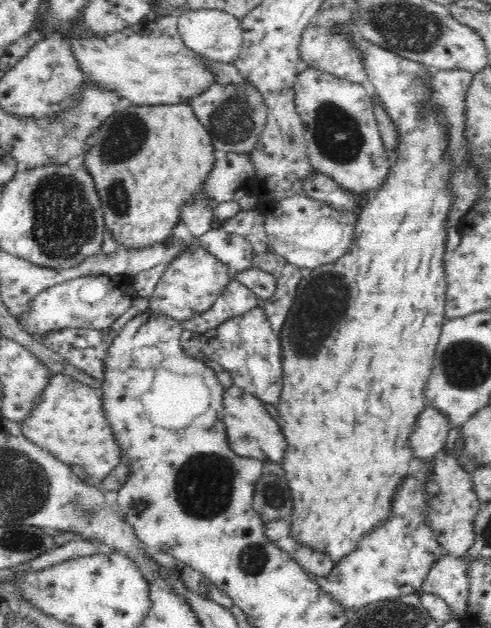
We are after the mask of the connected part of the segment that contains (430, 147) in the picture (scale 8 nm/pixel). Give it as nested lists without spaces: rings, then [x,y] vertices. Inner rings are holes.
[[[358,33],[351,35],[350,41],[364,58],[364,69],[368,76],[367,85],[372,92],[379,96],[381,105],[397,127],[399,134],[399,143],[395,148],[397,160],[395,160],[395,164],[391,165],[390,176],[383,187],[362,200],[362,206],[357,211],[358,222],[354,230],[353,244],[351,244],[347,254],[332,264],[319,266],[304,274],[298,284],[299,290],[291,305],[291,310],[288,312],[287,320],[279,333],[283,356],[283,392],[281,392],[281,402],[279,402],[279,416],[281,418],[277,422],[287,438],[287,454],[283,458],[283,470],[285,470],[291,494],[293,494],[292,513],[289,518],[291,521],[290,535],[303,546],[310,546],[314,550],[326,554],[335,563],[347,558],[357,548],[357,544],[361,542],[361,538],[365,534],[371,534],[375,528],[383,526],[391,518],[391,504],[393,504],[395,492],[397,492],[399,484],[403,482],[403,476],[407,476],[409,460],[413,460],[413,452],[411,452],[407,442],[409,442],[409,436],[413,432],[413,426],[415,426],[419,414],[425,408],[423,390],[425,390],[427,380],[429,380],[434,368],[434,358],[442,326],[447,321],[445,307],[448,281],[444,268],[444,252],[450,229],[447,227],[447,217],[451,210],[451,202],[453,202],[449,181],[455,172],[455,164],[451,163],[447,152],[449,139],[446,126],[442,124],[440,114],[436,112],[436,106],[432,106],[432,100],[430,100],[432,90],[428,87],[430,79],[428,76],[434,69],[427,64],[407,60],[390,50],[385,50],[359,36]]]

